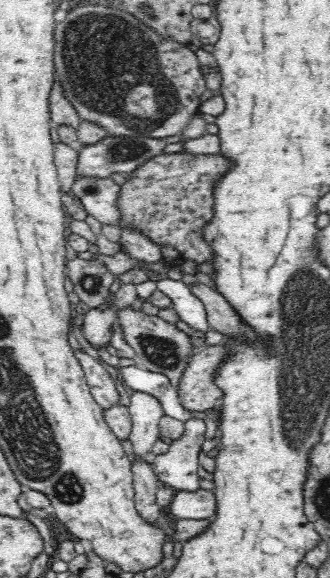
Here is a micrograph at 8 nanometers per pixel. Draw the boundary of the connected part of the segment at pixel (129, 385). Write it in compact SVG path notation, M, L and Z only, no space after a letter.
M136 365L118 366L116 369L119 379L129 392L145 392L156 397L168 416L186 422L195 415L182 407L176 386L164 373L142 370Z

